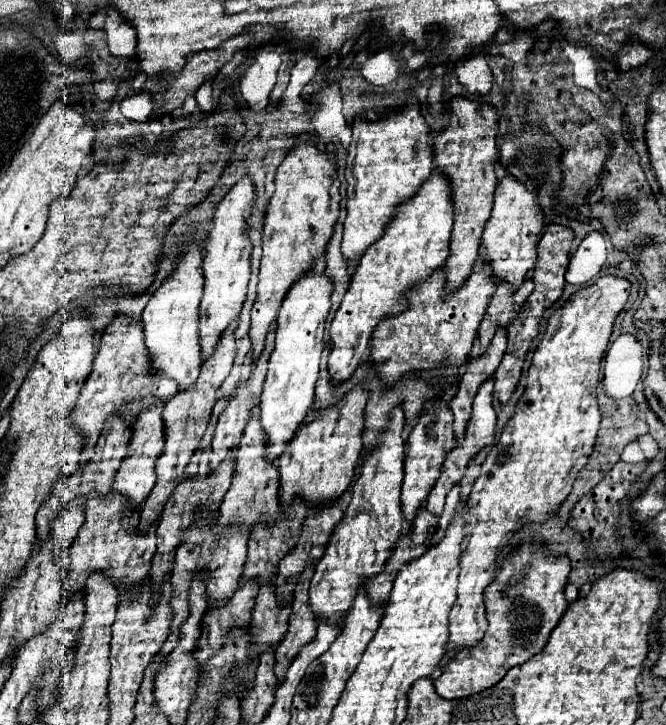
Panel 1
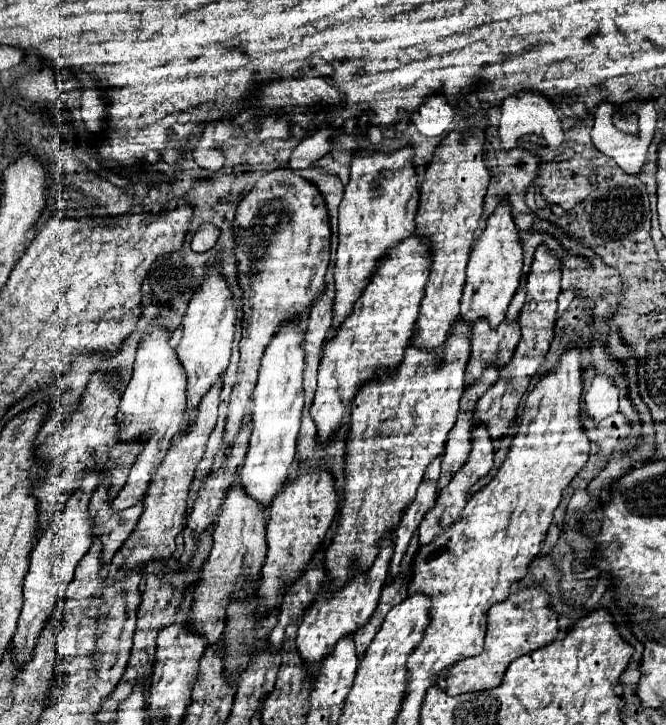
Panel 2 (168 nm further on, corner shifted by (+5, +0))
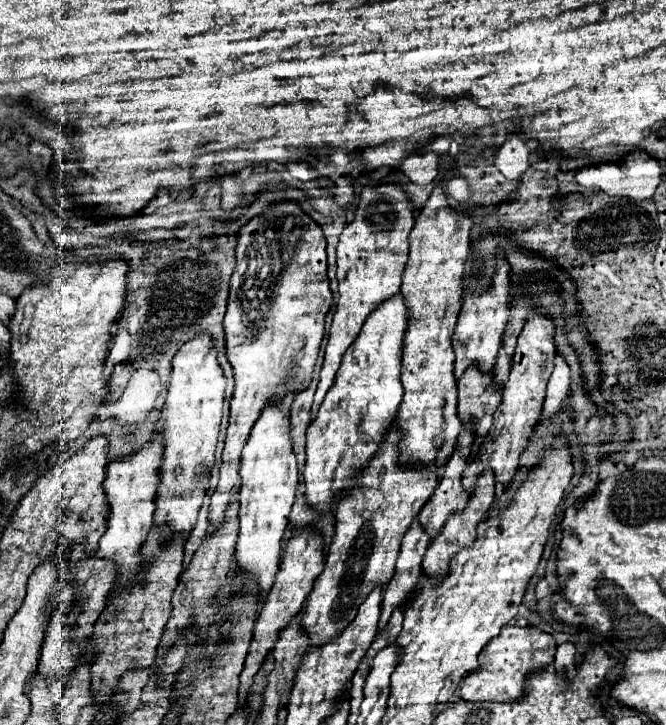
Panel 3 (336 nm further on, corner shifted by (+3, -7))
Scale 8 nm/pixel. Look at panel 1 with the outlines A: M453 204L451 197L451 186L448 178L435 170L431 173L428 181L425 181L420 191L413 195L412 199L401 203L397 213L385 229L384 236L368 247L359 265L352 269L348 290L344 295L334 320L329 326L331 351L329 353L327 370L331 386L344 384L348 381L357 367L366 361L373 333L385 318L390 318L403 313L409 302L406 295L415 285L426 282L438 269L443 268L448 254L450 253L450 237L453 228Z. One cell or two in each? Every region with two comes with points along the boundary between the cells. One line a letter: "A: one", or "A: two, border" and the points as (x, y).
A: one

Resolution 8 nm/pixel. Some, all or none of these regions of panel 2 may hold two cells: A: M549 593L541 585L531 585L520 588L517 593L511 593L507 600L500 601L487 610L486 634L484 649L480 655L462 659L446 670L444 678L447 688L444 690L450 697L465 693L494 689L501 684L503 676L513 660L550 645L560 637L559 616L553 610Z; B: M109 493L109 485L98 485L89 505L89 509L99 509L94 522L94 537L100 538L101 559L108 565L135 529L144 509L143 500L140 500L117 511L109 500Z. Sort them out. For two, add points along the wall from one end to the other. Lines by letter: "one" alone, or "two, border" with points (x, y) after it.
A: one
B: one

